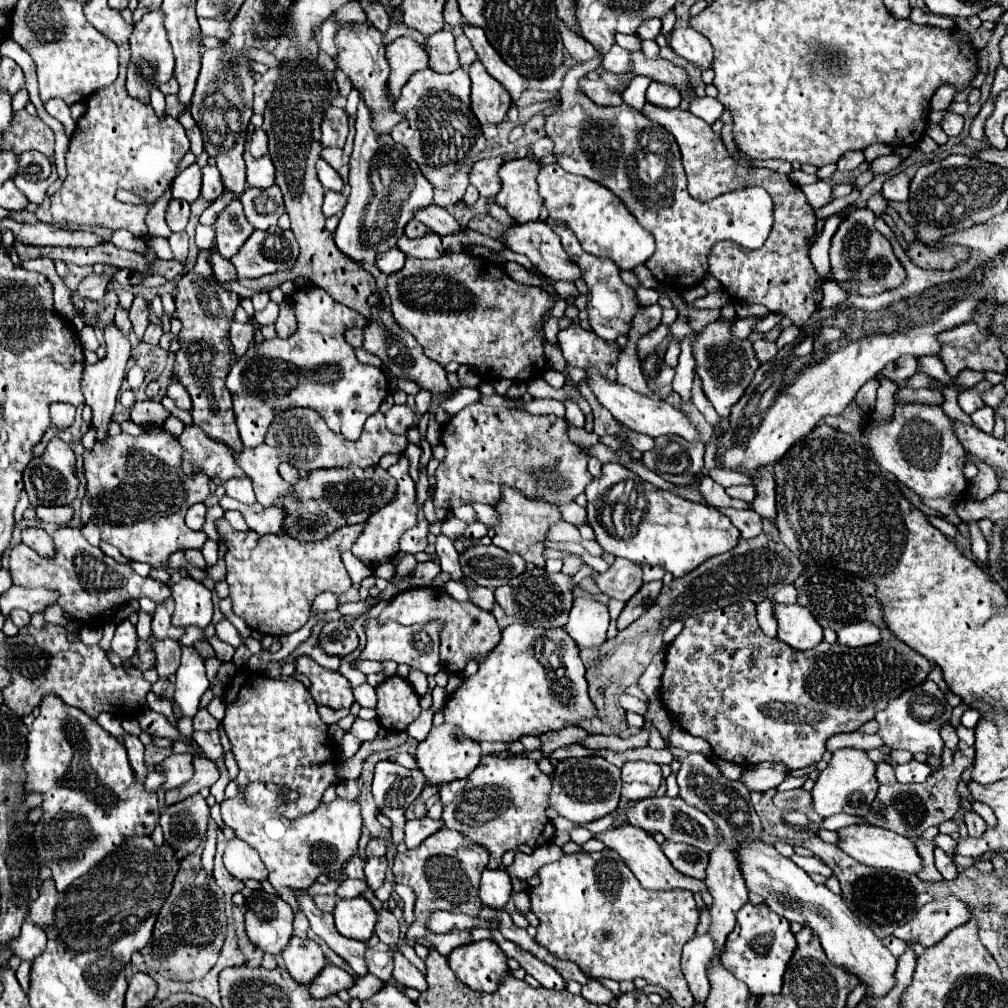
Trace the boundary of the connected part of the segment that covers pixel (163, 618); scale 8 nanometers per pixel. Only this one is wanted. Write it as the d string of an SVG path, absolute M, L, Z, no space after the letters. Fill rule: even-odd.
M171 598L157 604L155 614L153 614L153 634L157 638L175 638L175 640L179 640L183 636L185 630L171 624L171 614L173 614L173 600Z

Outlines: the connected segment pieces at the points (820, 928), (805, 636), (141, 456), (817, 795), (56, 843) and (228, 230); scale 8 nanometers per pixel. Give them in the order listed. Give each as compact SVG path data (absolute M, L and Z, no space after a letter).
M763 842L743 844L739 850L739 860L749 892L763 896L765 904L783 918L813 928L821 938L821 946L827 958L833 964L845 968L847 972L859 976L859 980L869 986L867 992L869 996L883 996L893 988L895 984L893 972L897 960L881 944L881 940L849 910L843 896L833 894L827 886L815 884L805 870L801 870L789 858L781 856L769 844Z
M775 604L775 618L779 622L779 640L797 650L815 648L823 640L823 630L809 610L799 604Z
M159 426L143 430L139 436L121 432L113 438L95 442L91 450L83 452L83 472L87 488L81 502L81 524L85 526L93 520L101 532L101 540L119 548L119 552L127 560L147 562L153 568L161 568L161 564L165 564L167 558L181 548L199 550L205 544L207 536L203 530L187 528L185 514L193 504L205 502L205 498L209 496L209 478L205 478L205 474L201 472L189 478L181 468L181 454L183 450L177 438Z
M843 748L833 754L829 766L819 774L811 794L813 794L815 812L821 818L829 818L837 812L847 812L847 814L861 812L861 816L867 816L871 812L871 802L875 800L877 790L879 782L875 780L875 764L867 758L867 754L863 750Z
M53 694L45 696L41 702L41 714L35 718L27 734L27 744L27 758L23 766L25 792L43 796L43 816L33 828L33 840L35 844L41 844L41 864L51 870L57 890L65 890L73 880L87 874L131 836L151 836L159 820L157 792L147 792L145 782L135 776L129 764L125 746L85 712L69 708Z
M233 200L215 220L215 234L217 234L217 252L223 258L231 258L241 250L241 242L253 234L253 226L249 226L243 206L239 200Z

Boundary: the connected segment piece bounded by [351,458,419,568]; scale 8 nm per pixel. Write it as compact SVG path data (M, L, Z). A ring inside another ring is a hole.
M401 458L387 472L397 480L397 494L393 496L393 502L389 502L387 506L383 506L381 510L377 510L377 514L373 514L365 522L363 534L357 538L357 542L351 548L351 552L367 568L377 568L383 562L391 562L397 556L397 552L399 552L399 538L417 524L417 512L419 512L419 508L417 508L417 502L415 502L415 482L409 476L409 462L407 462L407 458Z

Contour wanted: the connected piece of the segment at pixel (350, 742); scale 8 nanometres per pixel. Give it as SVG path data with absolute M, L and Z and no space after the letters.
M349 732L341 738L341 748L343 748L343 752L345 752L345 758L351 758L351 756L359 750L359 746L361 746L361 740L357 740L357 738L351 736Z

